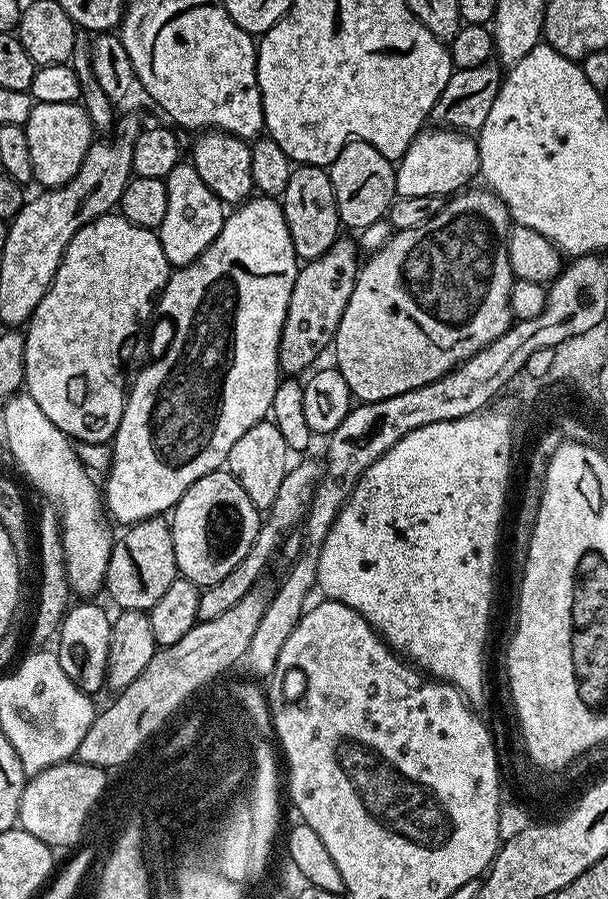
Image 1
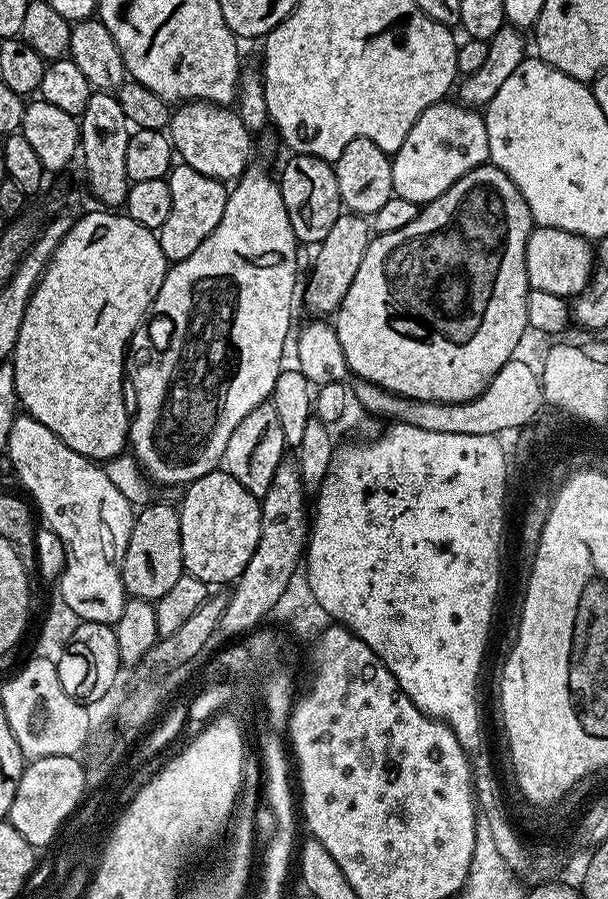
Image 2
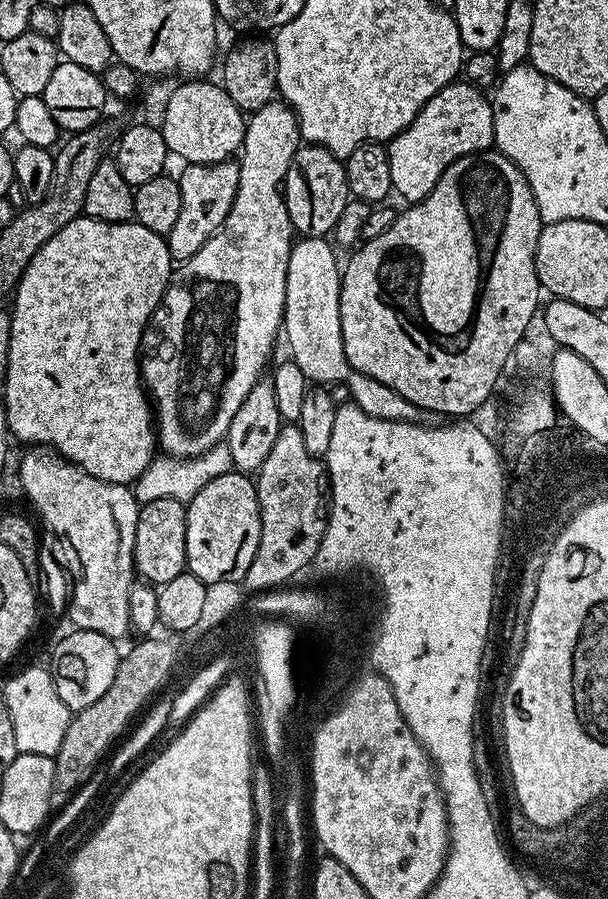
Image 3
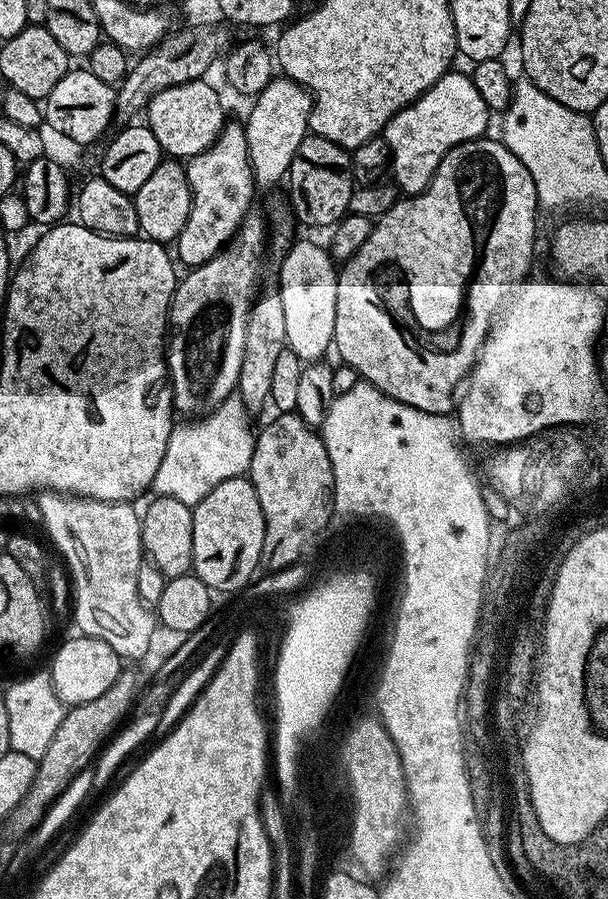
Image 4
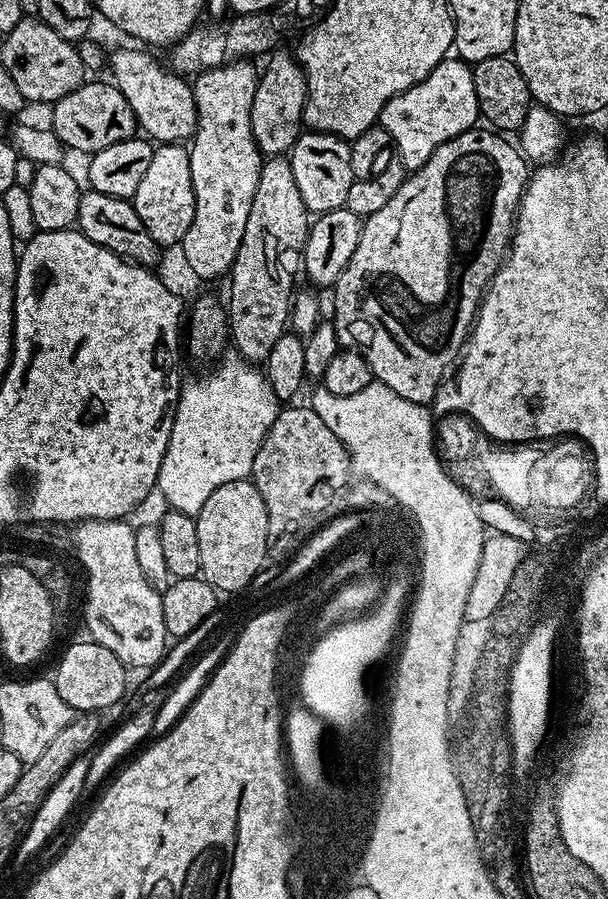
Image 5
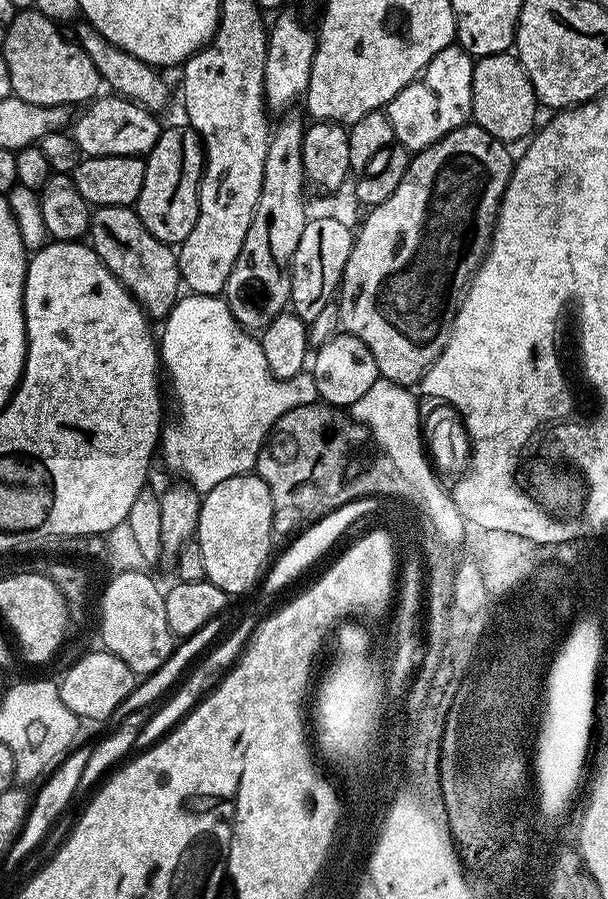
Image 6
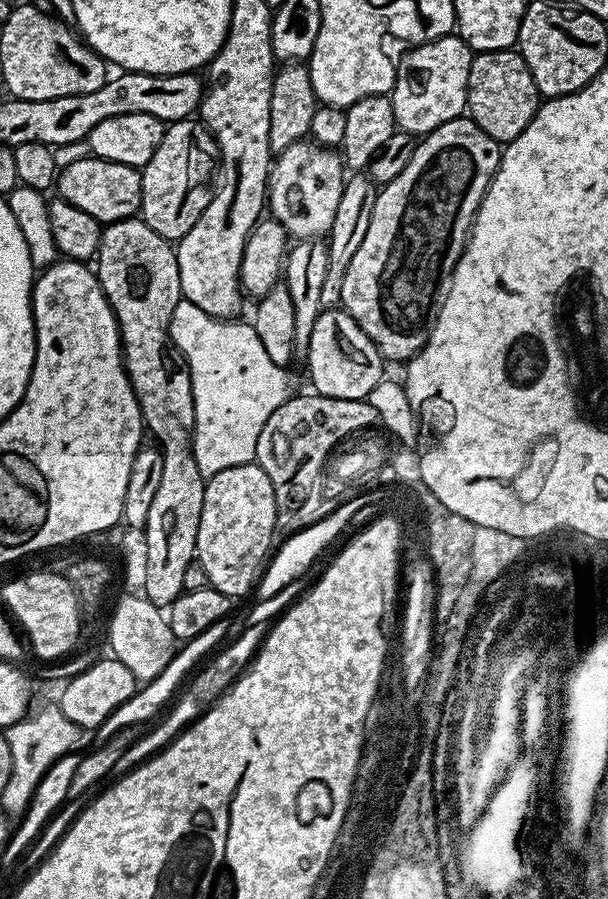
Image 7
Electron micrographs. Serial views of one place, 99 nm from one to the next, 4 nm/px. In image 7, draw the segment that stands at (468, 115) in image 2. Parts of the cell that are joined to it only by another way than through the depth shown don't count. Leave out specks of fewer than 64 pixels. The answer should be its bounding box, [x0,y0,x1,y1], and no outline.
[390,34,474,138]

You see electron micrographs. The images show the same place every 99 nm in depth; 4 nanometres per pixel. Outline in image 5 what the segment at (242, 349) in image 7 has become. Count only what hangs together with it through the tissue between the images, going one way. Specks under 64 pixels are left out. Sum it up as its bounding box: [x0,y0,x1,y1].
[156,355,282,517]

